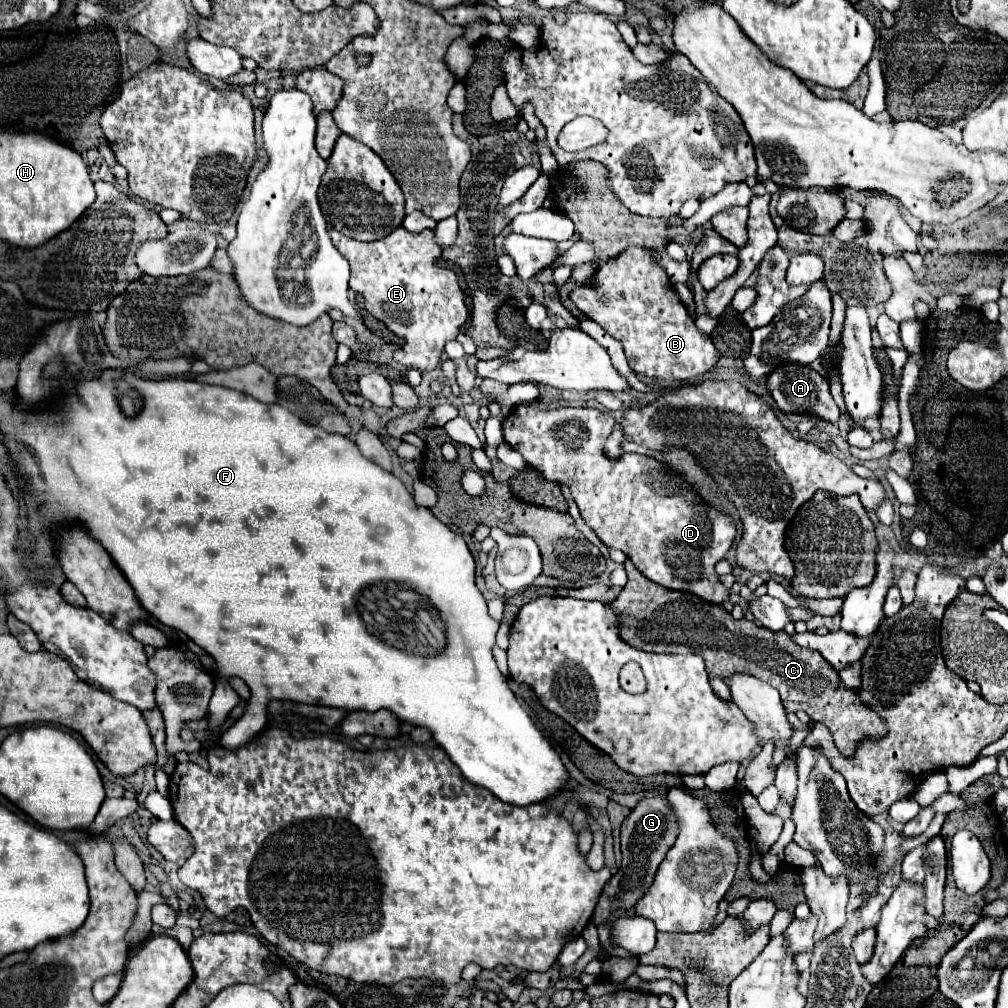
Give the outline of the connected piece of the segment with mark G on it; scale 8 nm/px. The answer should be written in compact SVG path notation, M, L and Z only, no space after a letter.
M645 797L637 803L637 807L629 813L629 817L623 821L621 827L621 851L623 851L623 865L617 871L617 875L613 875L609 879L609 883L605 883L599 901L595 905L595 913L593 913L593 923L601 925L603 921L607 921L617 909L631 909L645 893L645 889L651 885L657 867L661 865L661 861L665 859L667 851L671 849L671 845L675 843L679 835L679 825L677 825L677 817L673 813L673 807L669 805L667 797Z

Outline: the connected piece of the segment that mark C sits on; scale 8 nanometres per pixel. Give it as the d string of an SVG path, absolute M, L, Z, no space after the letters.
M627 559L627 585L611 603L619 615L621 637L641 649L655 653L699 653L705 659L709 677L729 679L735 673L753 675L775 687L789 713L803 709L811 721L821 721L829 727L837 749L843 757L853 757L857 745L865 739L881 739L887 735L885 721L875 711L865 707L857 691L843 687L839 673L813 649L799 647L785 631L769 631L753 621L735 621L721 605L699 599L693 593L665 589L649 581Z

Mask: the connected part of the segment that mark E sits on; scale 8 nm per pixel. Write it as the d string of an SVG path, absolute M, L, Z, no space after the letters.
M399 227L373 243L359 243L335 229L329 231L329 237L337 251L351 263L349 287L363 295L365 309L397 337L405 339L407 349L399 349L395 361L421 373L433 371L439 365L445 343L457 337L469 317L457 275L437 265L441 249L433 241L433 231L409 233Z

